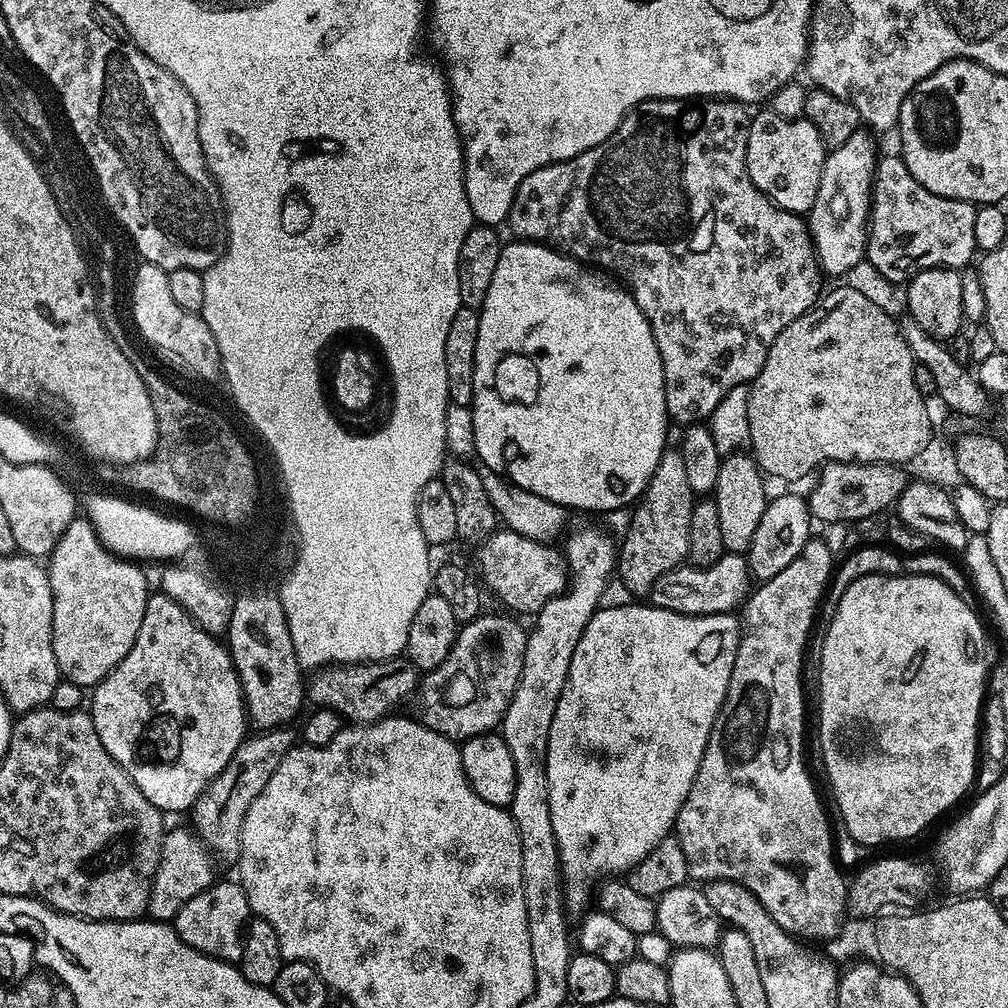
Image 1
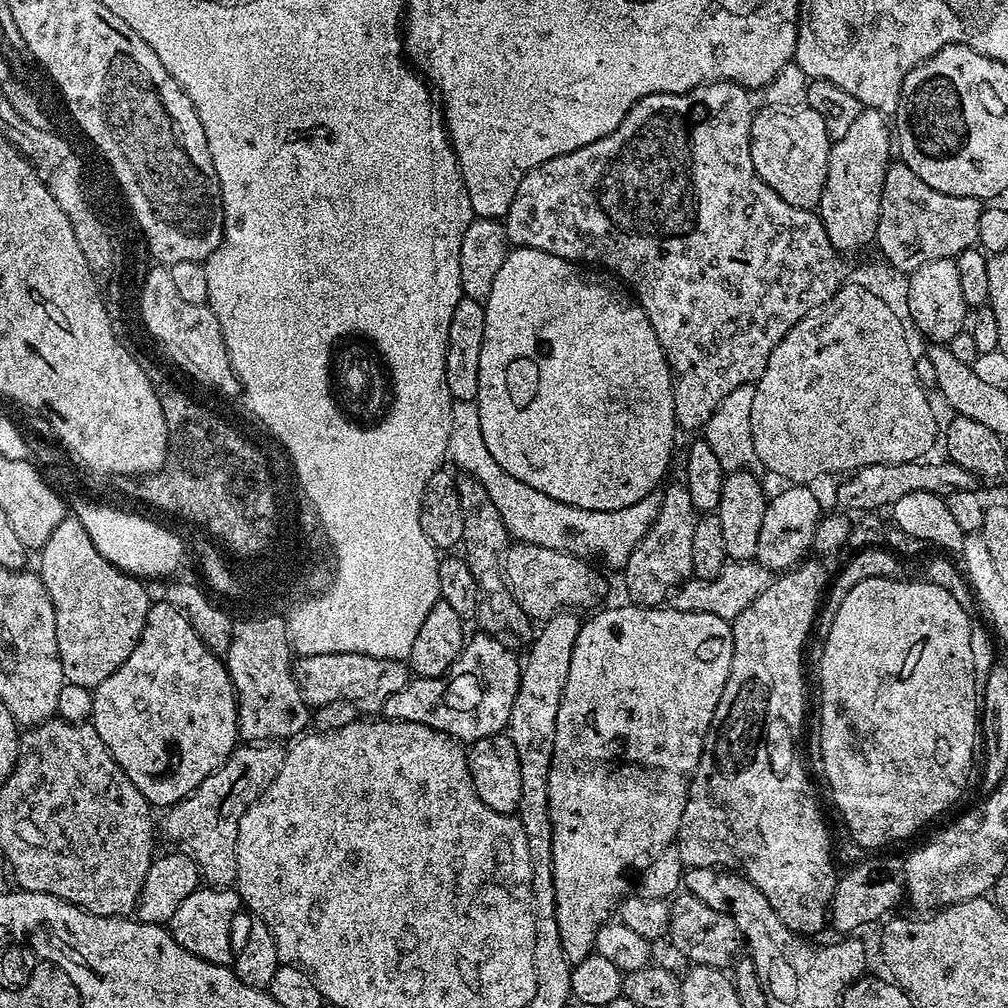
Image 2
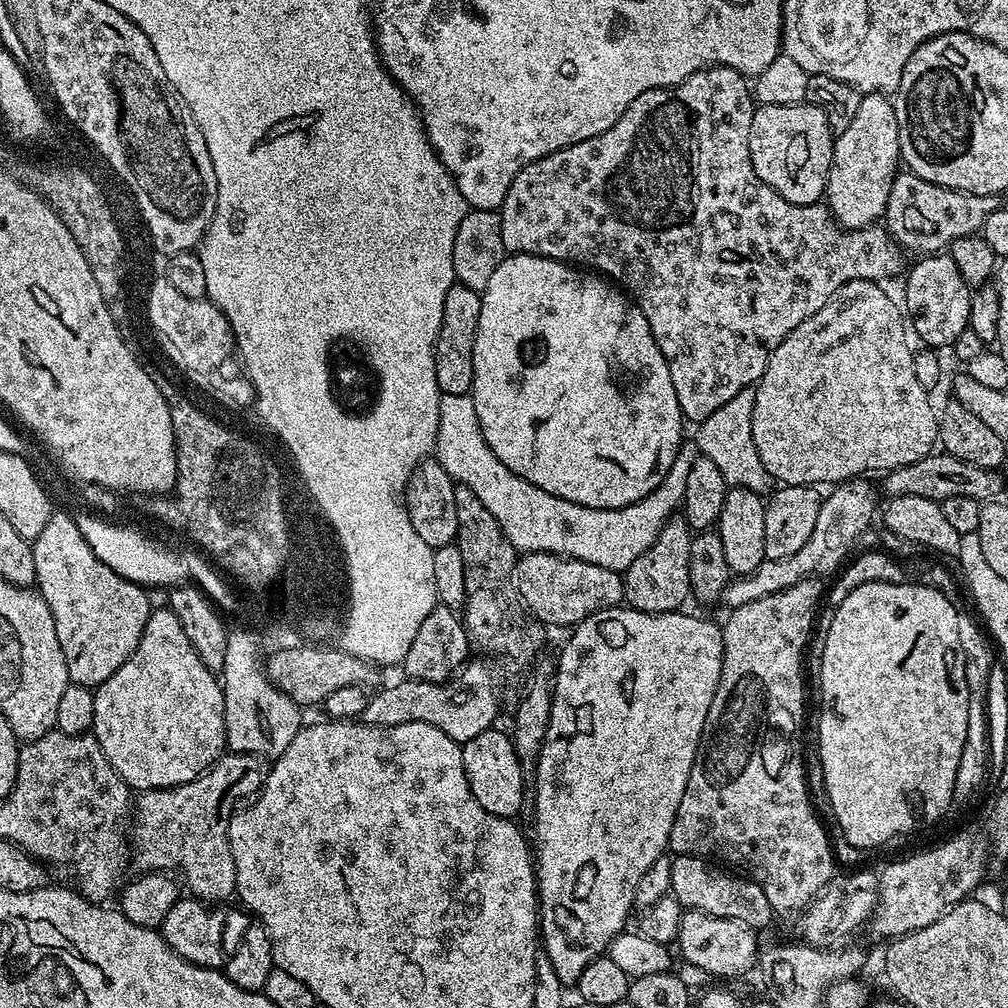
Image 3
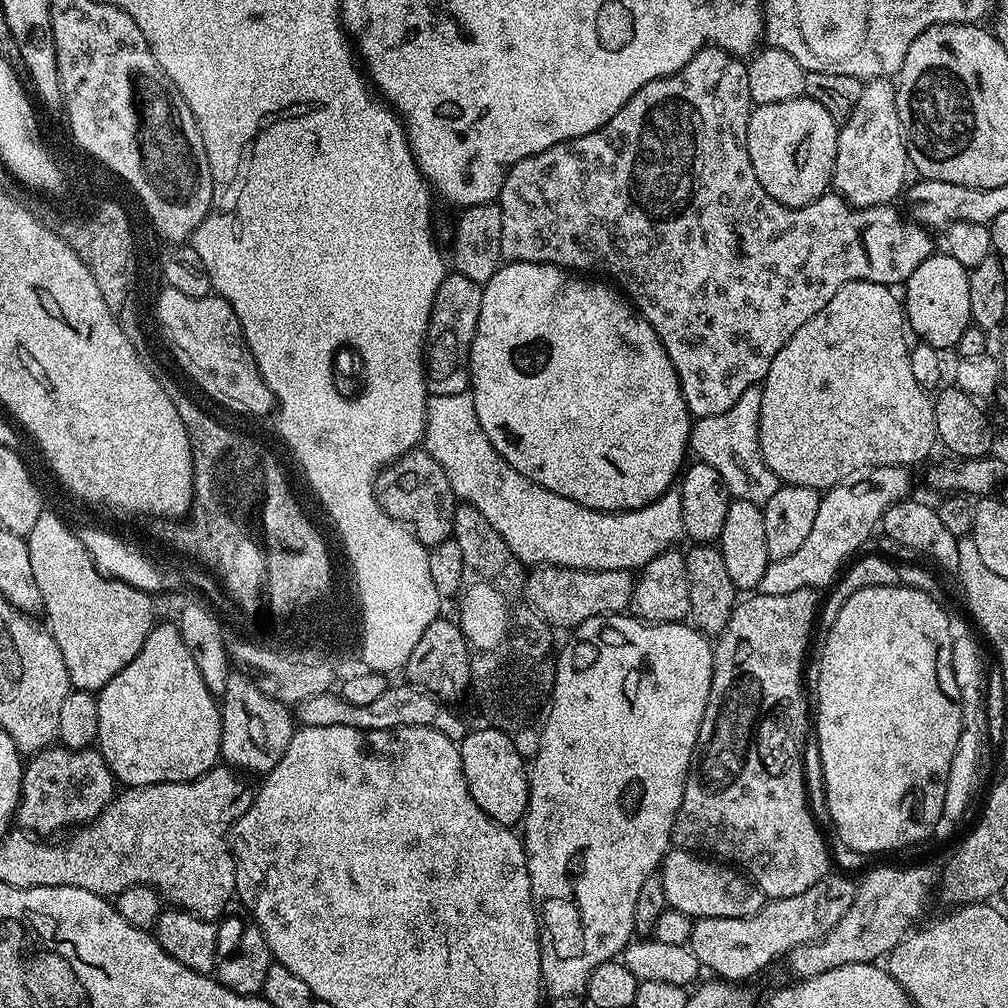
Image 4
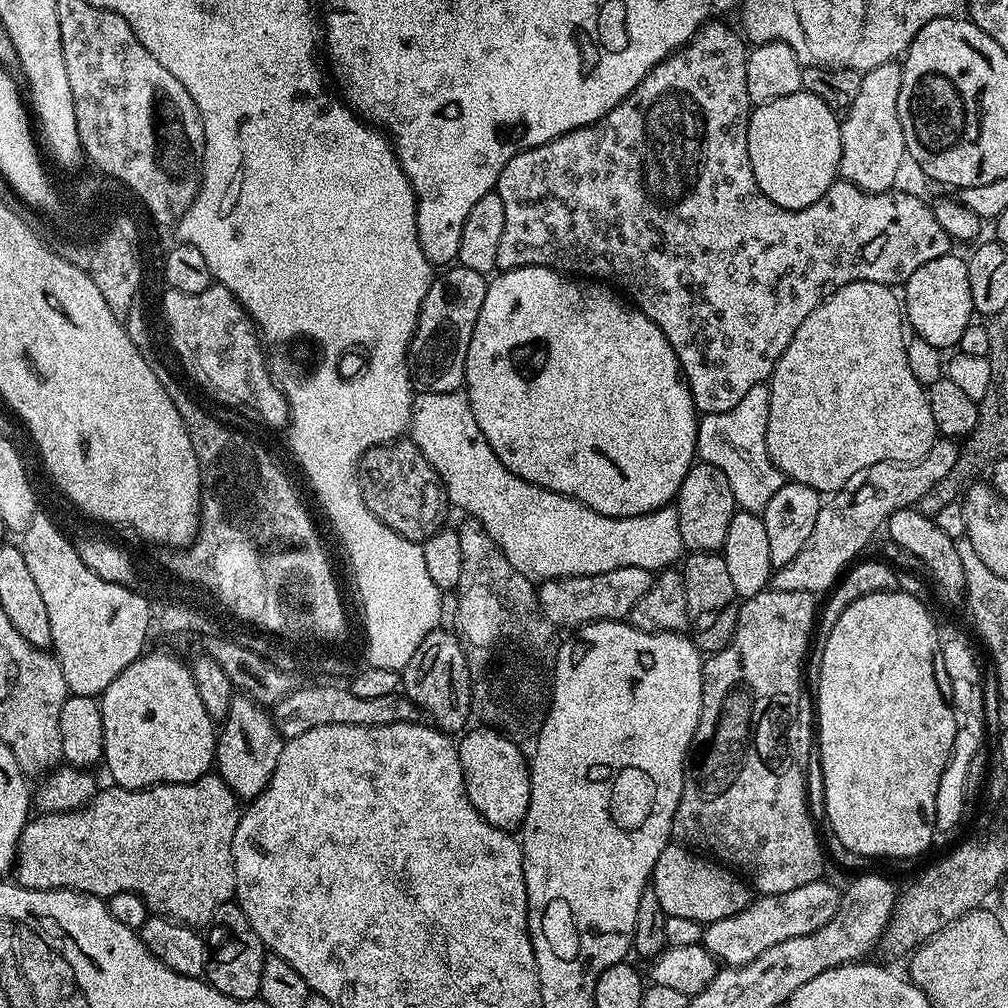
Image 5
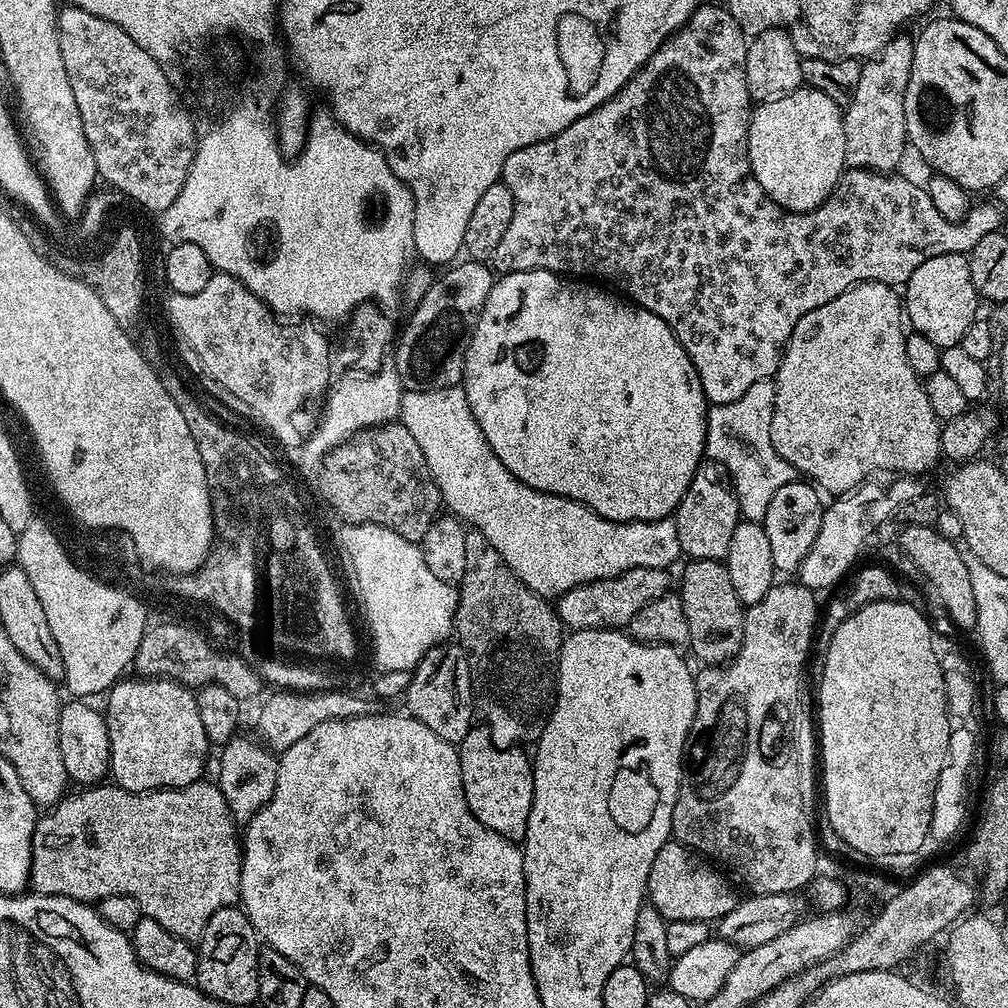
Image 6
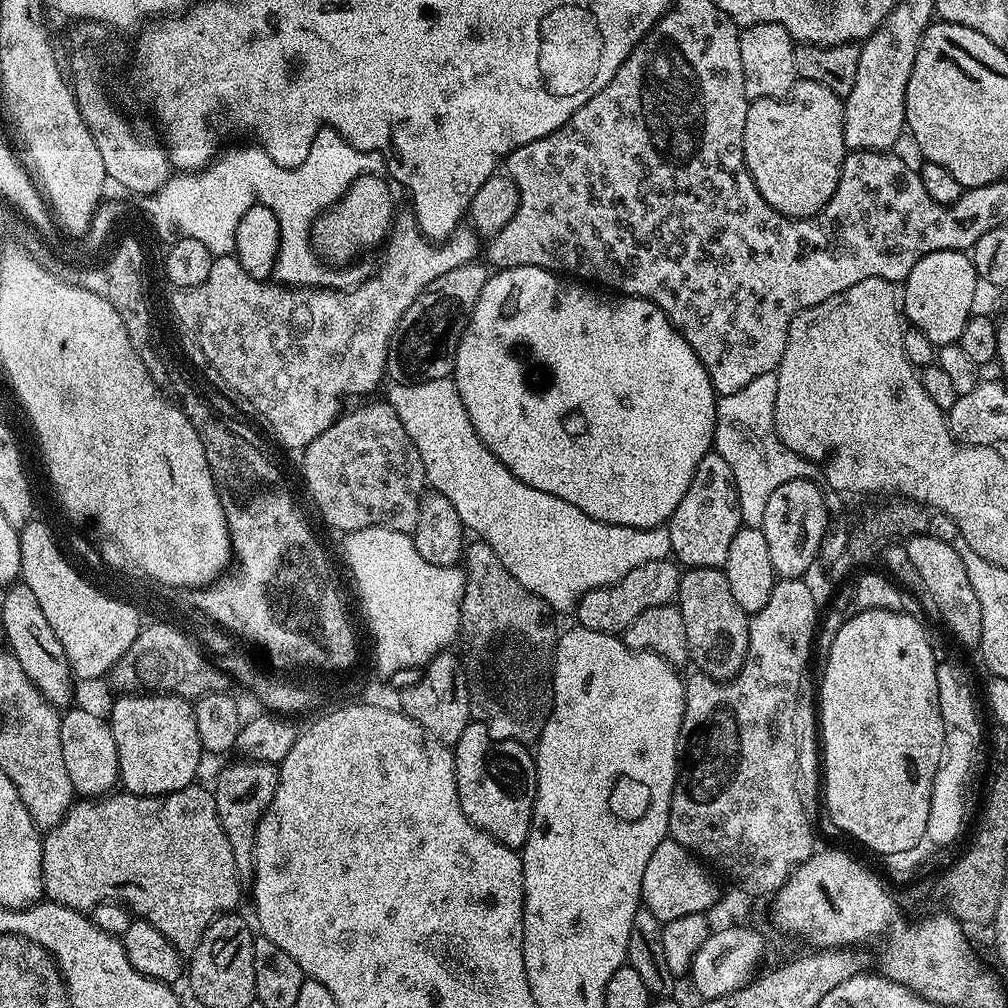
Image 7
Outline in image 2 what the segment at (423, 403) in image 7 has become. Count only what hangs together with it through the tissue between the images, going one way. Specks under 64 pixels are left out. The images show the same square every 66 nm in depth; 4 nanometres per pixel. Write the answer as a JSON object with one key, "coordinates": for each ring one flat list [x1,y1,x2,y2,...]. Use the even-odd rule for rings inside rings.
{"coordinates":[[453,400,450,410,450,428,448,438,449,461,460,467,459,471,472,476,482,484,490,502,494,502,498,514,502,514,502,522,509,530,516,528,576,528,578,530,578,552,581,557,588,558,588,524,647,524,650,527,660,509,660,496,653,494,634,502,634,506,622,506,622,510,582,510,578,506,570,506,542,494,542,490,534,490,534,486,526,486,526,482,518,482,494,458,490,458,490,450,482,442,482,422,478,422,478,406,475,400]]}

